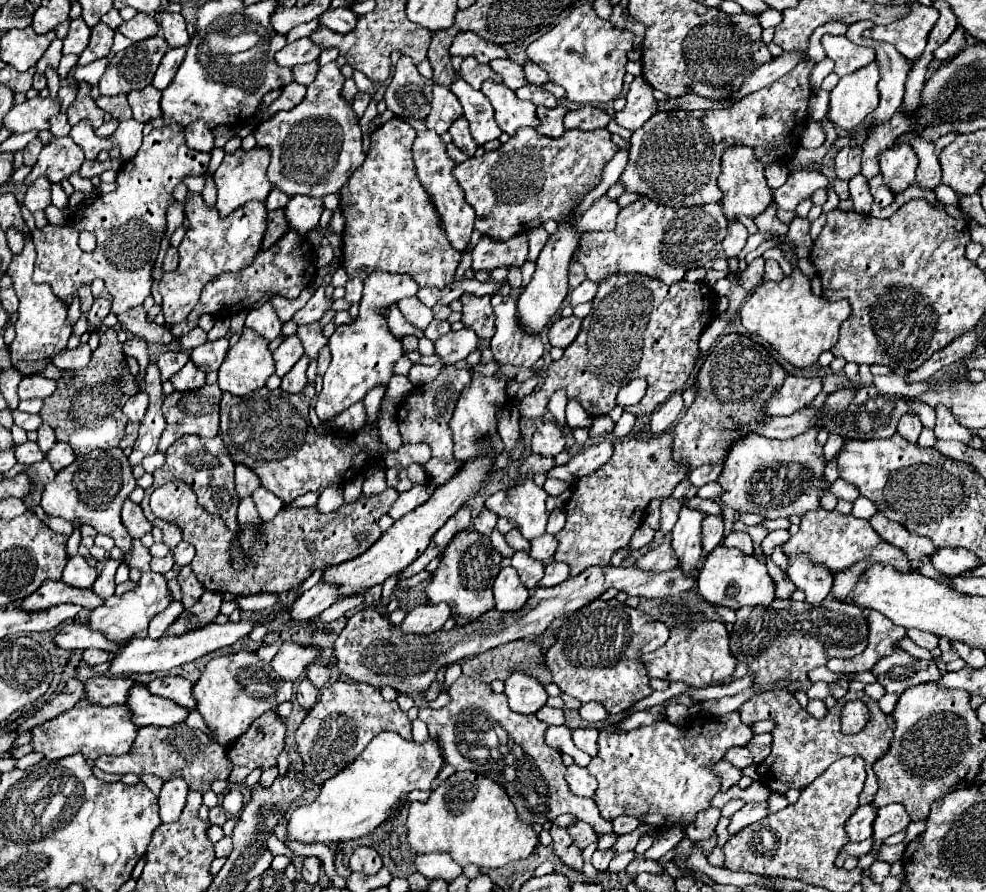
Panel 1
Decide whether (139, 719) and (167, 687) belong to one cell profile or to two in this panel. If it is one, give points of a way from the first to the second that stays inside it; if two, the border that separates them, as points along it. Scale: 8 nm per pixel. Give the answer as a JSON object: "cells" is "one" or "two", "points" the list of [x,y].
{"cells":"two","points":[[147,686],[147,689],[156,696],[171,699],[176,704],[182,705],[191,711]]}

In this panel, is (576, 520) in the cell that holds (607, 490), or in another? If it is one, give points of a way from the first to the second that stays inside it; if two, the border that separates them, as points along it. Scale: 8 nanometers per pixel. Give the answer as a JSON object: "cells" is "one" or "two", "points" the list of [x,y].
{"cells":"one","points":[[602,496],[588,496],[577,510]]}

